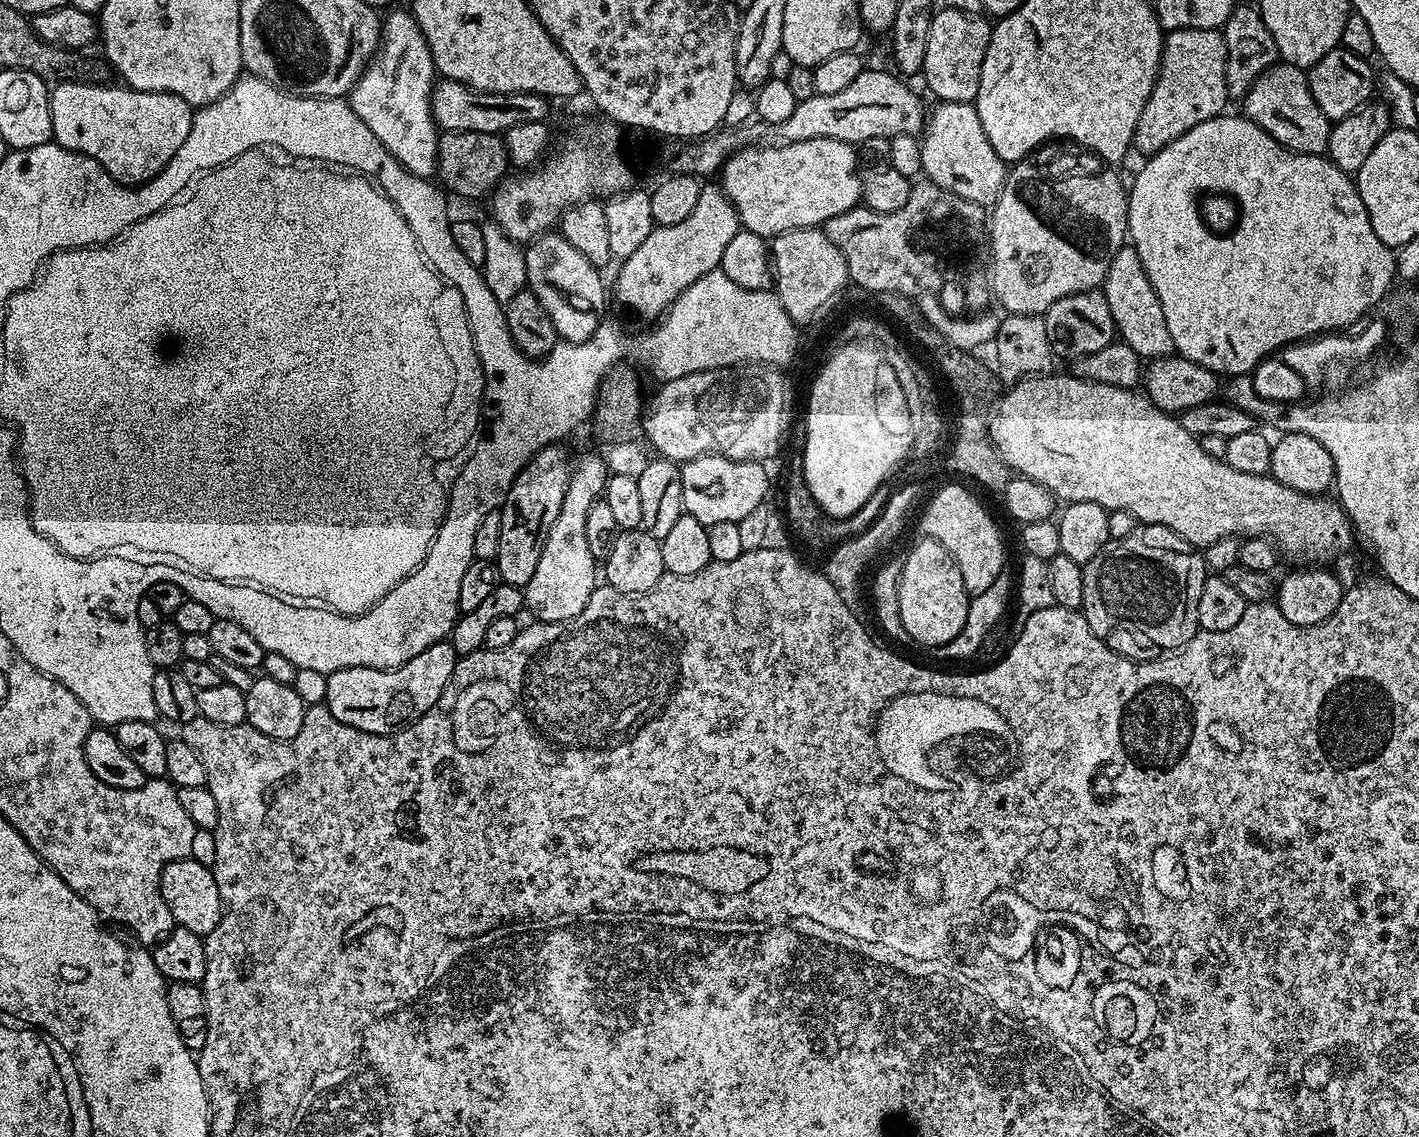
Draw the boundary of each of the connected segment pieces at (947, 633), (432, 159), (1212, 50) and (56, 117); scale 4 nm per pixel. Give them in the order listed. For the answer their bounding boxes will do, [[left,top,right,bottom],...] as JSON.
[[896,538,970,650],[350,11,441,178],[1135,28,1230,154],[50,78,194,186]]

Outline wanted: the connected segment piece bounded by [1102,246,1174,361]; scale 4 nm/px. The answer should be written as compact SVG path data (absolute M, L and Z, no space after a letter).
M1125 246L1118 250L1114 262L1110 262L1102 291L1114 318L1117 337L1126 346L1130 346L1134 354L1145 361L1173 355L1170 329L1162 314L1162 302L1158 302L1158 294L1154 294L1154 286L1150 286L1150 278L1146 278L1146 270L1142 270L1142 262L1132 247Z

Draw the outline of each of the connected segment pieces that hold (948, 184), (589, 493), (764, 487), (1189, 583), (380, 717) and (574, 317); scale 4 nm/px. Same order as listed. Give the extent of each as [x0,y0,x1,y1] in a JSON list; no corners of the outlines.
[[920,102,1006,206],[523,455,610,624],[680,456,768,524],[1082,535,1210,650],[324,640,457,736],[524,234,604,344]]

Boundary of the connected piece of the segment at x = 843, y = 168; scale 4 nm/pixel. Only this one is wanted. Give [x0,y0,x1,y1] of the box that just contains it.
[718,138,861,238]

